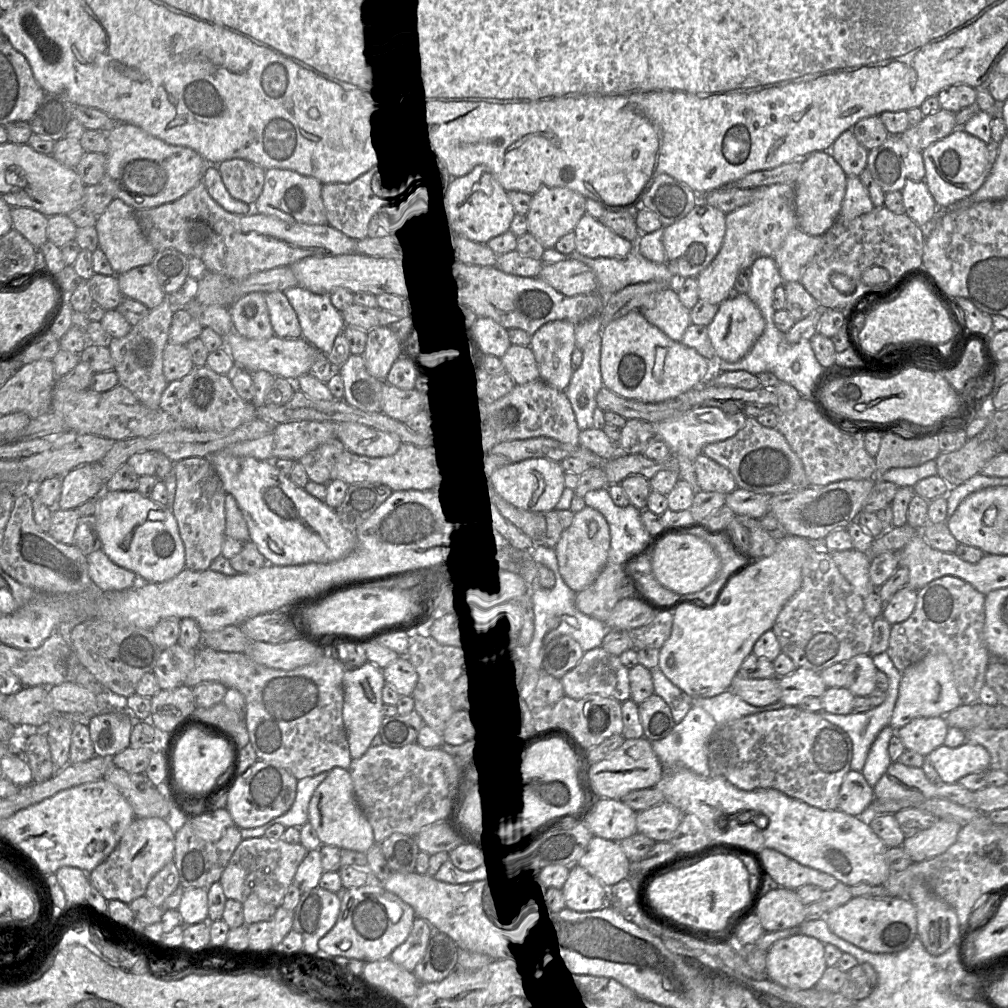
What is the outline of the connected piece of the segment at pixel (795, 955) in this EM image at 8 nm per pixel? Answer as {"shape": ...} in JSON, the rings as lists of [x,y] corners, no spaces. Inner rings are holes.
{"shape":[[[803,934],[791,935],[778,940],[767,950],[767,978],[789,989],[807,990],[815,987],[826,968],[824,944],[810,936]]]}

